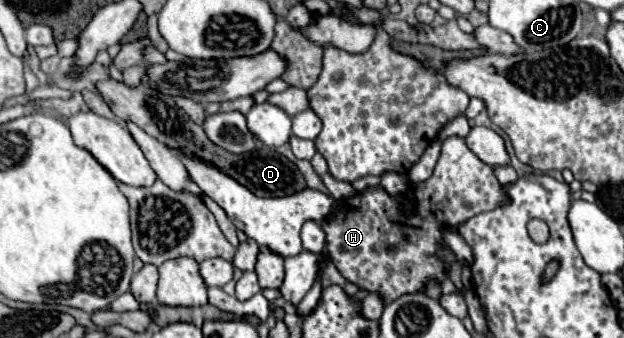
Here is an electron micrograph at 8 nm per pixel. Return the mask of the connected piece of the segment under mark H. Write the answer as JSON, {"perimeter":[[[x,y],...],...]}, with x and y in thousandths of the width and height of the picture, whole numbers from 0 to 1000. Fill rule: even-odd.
{"perimeter":[[[724,402],[708,426],[708,450],[699,479],[696,515],[679,544],[657,550],[654,592],[663,604],[660,633],[644,621],[644,592],[622,580],[612,556],[590,556],[583,574],[571,574],[564,586],[548,592],[542,627],[529,633],[526,645],[519,645],[513,657],[522,686],[526,751],[529,751],[532,775],[538,781],[538,793],[545,799],[545,811],[583,858],[609,864],[615,876],[619,899],[641,882],[644,870],[679,858],[679,840],[692,822],[708,834],[718,811],[715,811],[712,781],[699,763],[699,740],[702,740],[702,728],[708,728],[705,675],[708,669],[731,675],[734,663],[747,657],[760,633],[769,633],[769,627],[795,615],[798,604],[808,604],[811,580],[808,580],[788,497],[782,485],[769,479],[769,467],[763,467],[763,456],[756,456],[756,444],[750,444],[744,408]]]}

